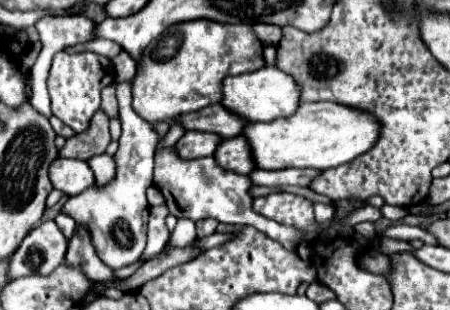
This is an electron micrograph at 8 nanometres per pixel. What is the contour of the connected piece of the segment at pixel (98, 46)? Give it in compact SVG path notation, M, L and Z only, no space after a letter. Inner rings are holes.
M94 39L87 43L77 44L75 46L68 47L66 48L66 51L71 53L91 51L99 55L106 56L109 59L113 59L122 51L122 48L120 45L110 40Z

